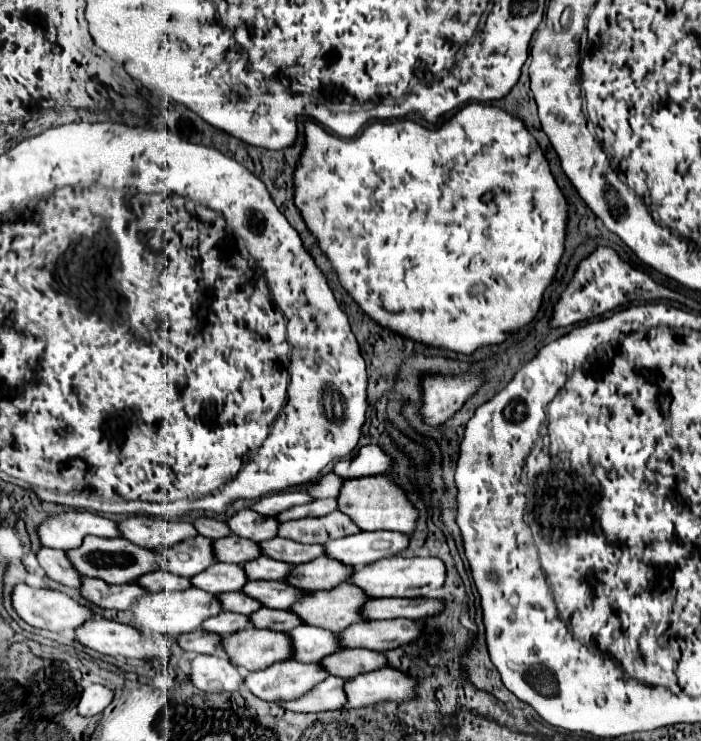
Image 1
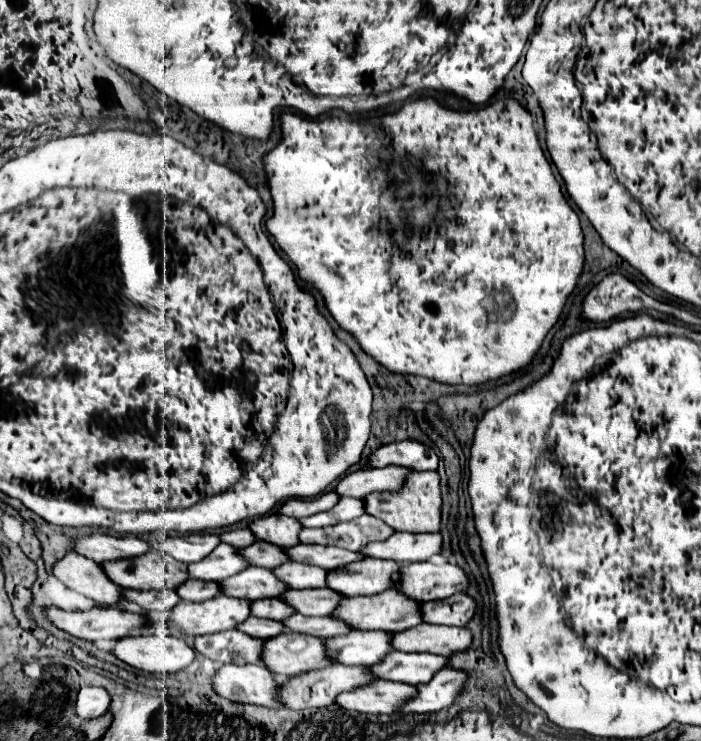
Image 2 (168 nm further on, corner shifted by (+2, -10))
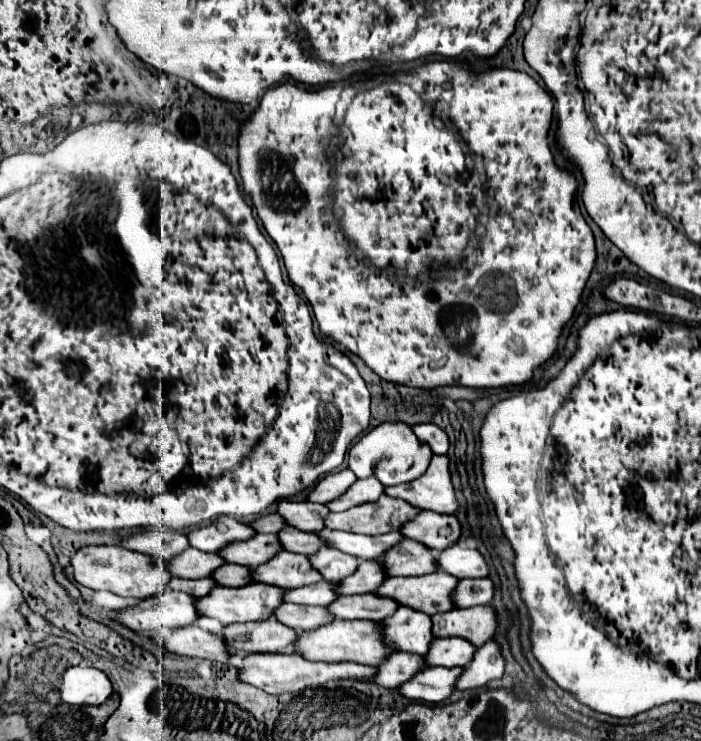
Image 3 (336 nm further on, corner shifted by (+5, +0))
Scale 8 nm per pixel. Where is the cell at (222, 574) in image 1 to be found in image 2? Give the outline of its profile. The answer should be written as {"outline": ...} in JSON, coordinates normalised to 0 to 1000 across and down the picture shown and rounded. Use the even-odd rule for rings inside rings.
{"outline":[[[351,767],[337,777],[314,783],[314,799],[328,807],[348,807],[348,810],[371,810],[371,807],[391,807],[408,796],[399,783],[379,767]]]}

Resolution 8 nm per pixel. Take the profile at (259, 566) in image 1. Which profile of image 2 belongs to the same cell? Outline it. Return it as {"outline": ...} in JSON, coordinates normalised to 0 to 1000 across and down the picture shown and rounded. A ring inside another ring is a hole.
{"outline":[[[405,758],[399,767],[388,769],[394,780],[402,788],[411,788],[411,794],[459,794],[465,783],[465,769],[451,767],[442,761],[428,761],[428,758]]]}

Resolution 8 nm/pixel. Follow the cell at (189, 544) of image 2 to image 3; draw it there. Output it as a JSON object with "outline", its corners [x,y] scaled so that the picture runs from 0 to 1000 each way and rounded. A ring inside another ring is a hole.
{"outline":[[[310,699],[298,710],[270,718],[270,731],[275,740],[292,742],[292,745],[310,745],[332,731],[352,729],[361,721],[367,718],[355,707],[347,707],[335,699]]]}

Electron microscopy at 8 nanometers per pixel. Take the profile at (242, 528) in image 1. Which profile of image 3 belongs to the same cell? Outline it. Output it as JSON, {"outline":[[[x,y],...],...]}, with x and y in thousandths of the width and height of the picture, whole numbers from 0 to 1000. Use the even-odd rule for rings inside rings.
{"outline":[[[398,677],[398,694],[427,715],[461,715],[469,686],[452,677]]]}

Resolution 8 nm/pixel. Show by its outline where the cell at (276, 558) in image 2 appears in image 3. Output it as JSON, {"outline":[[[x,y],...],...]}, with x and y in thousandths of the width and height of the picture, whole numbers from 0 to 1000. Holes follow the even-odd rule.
{"outline":[[[409,710],[395,723],[401,726],[401,734],[407,737],[407,742],[418,742],[418,745],[427,745],[427,748],[444,750],[455,740],[464,737],[464,729],[458,729],[452,718],[432,718],[432,715],[418,713],[418,710]]]}

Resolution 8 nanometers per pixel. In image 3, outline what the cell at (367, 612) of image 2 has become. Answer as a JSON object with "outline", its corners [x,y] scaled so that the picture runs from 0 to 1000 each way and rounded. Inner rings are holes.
{"outline":[[[618,772],[606,777],[563,777],[544,788],[535,802],[549,802],[566,807],[575,818],[589,818],[592,823],[606,823],[609,829],[626,829],[646,823],[643,802],[652,794],[655,780],[638,772]]]}

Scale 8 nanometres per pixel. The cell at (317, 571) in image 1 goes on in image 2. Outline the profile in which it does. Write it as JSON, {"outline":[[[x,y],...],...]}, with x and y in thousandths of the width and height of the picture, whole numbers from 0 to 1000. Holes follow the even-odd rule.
{"outline":[[[519,753],[488,767],[468,769],[465,791],[488,804],[536,802],[559,794],[559,777],[565,777],[568,761],[559,756]]]}

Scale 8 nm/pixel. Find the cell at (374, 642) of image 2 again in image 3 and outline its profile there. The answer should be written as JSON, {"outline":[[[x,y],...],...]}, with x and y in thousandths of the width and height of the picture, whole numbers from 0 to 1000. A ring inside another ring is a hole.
{"outline":[[[572,818],[566,829],[544,837],[549,845],[555,845],[555,861],[566,866],[569,880],[592,880],[592,883],[609,883],[615,866],[623,861],[618,856],[618,839],[615,831],[598,823],[589,823],[583,818]]]}

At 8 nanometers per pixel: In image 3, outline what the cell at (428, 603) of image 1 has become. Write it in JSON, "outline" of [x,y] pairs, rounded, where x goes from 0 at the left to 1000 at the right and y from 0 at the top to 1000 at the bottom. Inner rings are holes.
{"outline":[[[663,780],[652,788],[646,799],[646,812],[652,821],[669,821],[680,815],[698,815],[706,804],[706,788],[700,780]]]}

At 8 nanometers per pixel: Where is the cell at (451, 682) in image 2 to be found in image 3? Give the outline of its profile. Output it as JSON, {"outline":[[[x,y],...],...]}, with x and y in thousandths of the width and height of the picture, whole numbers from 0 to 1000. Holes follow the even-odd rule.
{"outline":[[[698,864],[686,872],[675,888],[675,896],[663,899],[663,910],[658,910],[658,920],[652,920],[655,931],[683,928],[700,918],[709,918],[720,910],[720,888],[715,883],[715,872],[706,864]]]}

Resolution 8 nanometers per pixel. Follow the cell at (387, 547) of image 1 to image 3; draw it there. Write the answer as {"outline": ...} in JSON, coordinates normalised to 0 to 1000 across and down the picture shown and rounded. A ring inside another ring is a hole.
{"outline":[[[603,688],[589,704],[581,704],[572,718],[581,726],[598,729],[606,737],[629,745],[638,737],[652,734],[658,726],[658,707],[649,694],[626,694],[618,688]]]}

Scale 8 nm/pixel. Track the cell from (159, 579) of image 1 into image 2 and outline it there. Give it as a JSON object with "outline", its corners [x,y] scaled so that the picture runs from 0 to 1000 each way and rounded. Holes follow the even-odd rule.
{"outline":[[[268,780],[262,788],[254,791],[251,802],[260,810],[271,810],[271,812],[291,812],[305,807],[308,802],[314,802],[314,794],[308,785],[291,785],[291,783],[274,783]]]}

